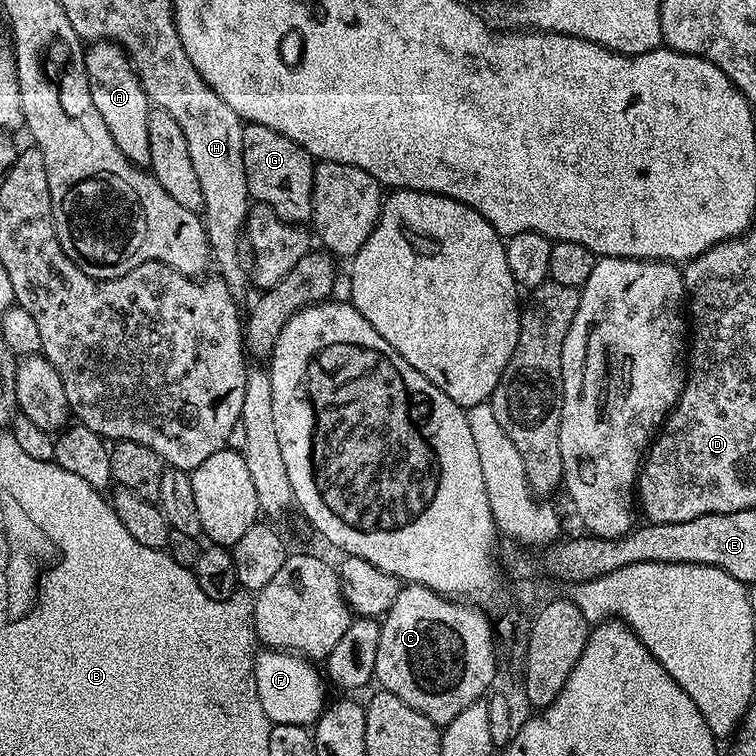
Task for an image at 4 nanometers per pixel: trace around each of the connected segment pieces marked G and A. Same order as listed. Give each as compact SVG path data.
M245 123L242 162L246 166L248 195L253 201L269 204L274 214L288 224L311 221L314 158L298 142L278 134L278 130L270 130L270 126Z
M98 40L87 45L84 53L86 78L90 82L90 98L94 98L94 107L102 114L110 138L118 145L118 150L126 154L131 164L147 169L150 165L150 114L153 105L146 90L134 70L131 60L118 44L110 40Z

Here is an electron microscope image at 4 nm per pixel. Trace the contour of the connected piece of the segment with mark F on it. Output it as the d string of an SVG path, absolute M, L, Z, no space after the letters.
M260 650L252 673L258 686L258 702L272 724L315 725L326 707L326 680L313 661L287 650Z

